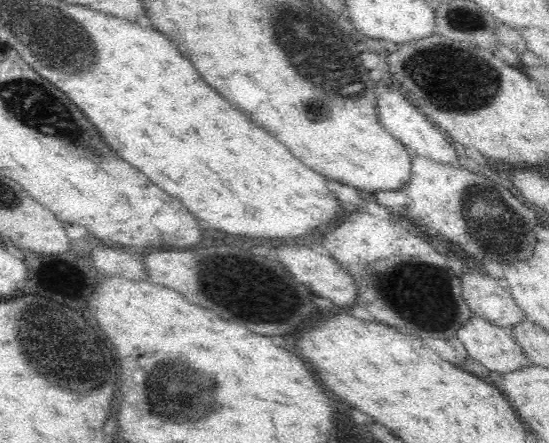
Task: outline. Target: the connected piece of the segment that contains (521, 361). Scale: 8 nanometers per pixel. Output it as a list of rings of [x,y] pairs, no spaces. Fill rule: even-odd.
[[[470,317],[462,328],[456,331],[454,338],[464,344],[468,358],[478,360],[482,366],[486,366],[492,372],[506,374],[532,365],[521,347],[509,335],[508,329],[490,324],[482,317]]]

